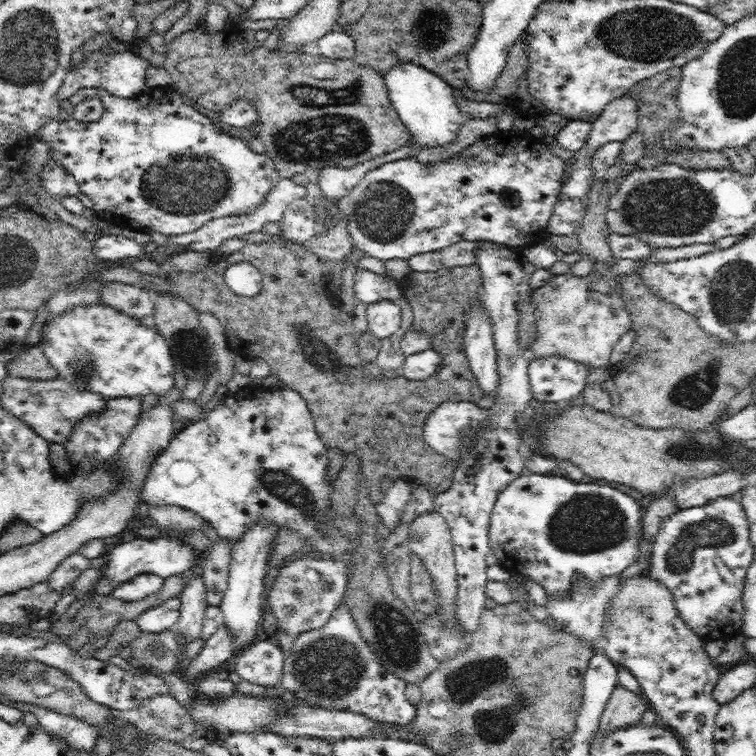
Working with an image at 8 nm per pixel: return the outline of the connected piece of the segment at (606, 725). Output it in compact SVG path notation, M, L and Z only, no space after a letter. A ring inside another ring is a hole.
M618 684L599 719L600 735L606 737L619 729L638 725L645 710L646 702L642 697Z

